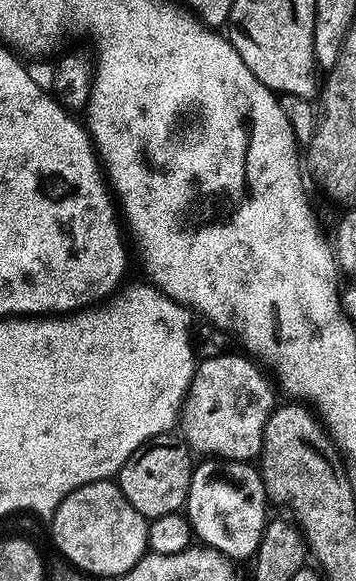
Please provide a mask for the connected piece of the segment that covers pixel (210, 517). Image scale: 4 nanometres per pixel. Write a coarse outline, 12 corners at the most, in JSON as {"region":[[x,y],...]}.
{"region":[[245,461],[193,466],[193,536],[235,563],[260,547],[262,474]]}

